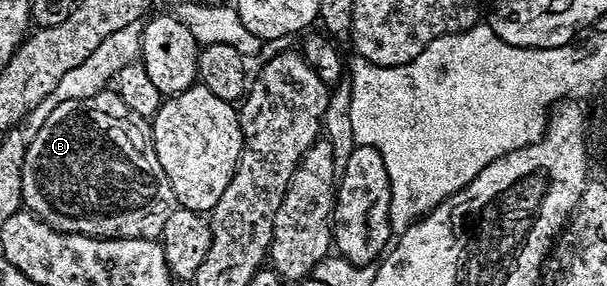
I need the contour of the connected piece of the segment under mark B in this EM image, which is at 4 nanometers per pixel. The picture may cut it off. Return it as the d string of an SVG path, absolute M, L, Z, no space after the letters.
M104 90L84 100L61 102L61 106L57 106L53 110L53 114L49 114L49 118L45 118L42 126L34 129L32 136L35 137L32 140L30 137L23 154L23 173L21 174L21 186L18 189L23 195L24 202L27 203L24 204L26 211L34 212L40 220L48 222L54 221L54 216L64 216L67 220L54 221L53 224L59 232L76 232L82 236L96 236L102 240L128 240L129 238L154 240L162 237L165 221L177 207L173 186L169 186L169 178L165 174L165 170L161 170L161 162L157 162L157 150L155 149L155 140L151 137L151 124L148 117L133 114L133 110L129 110L129 106L125 106L125 102L121 102L121 98L114 90Z

